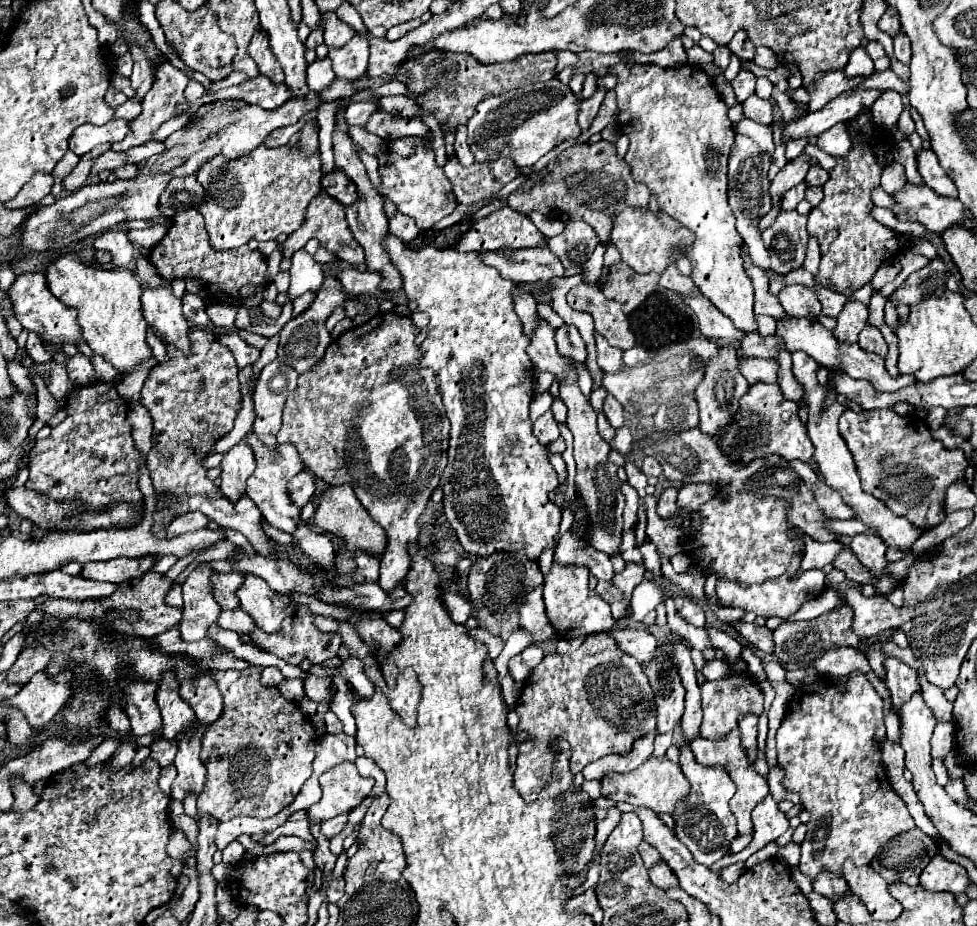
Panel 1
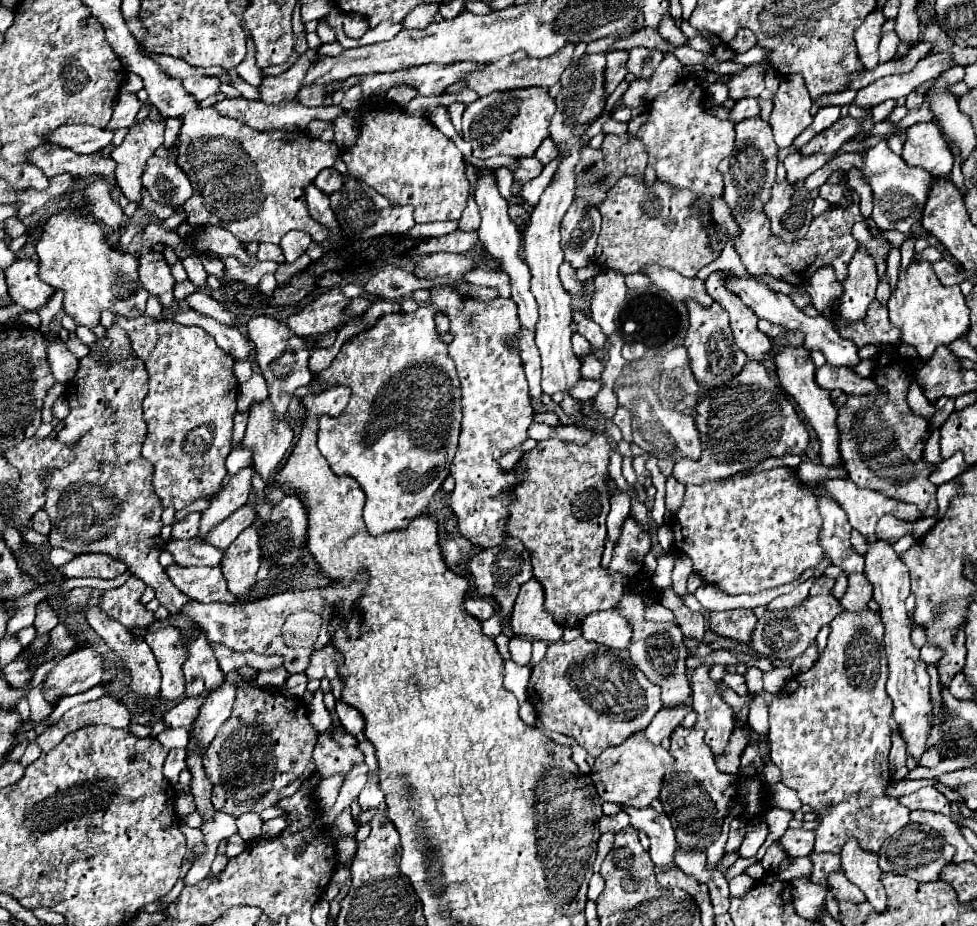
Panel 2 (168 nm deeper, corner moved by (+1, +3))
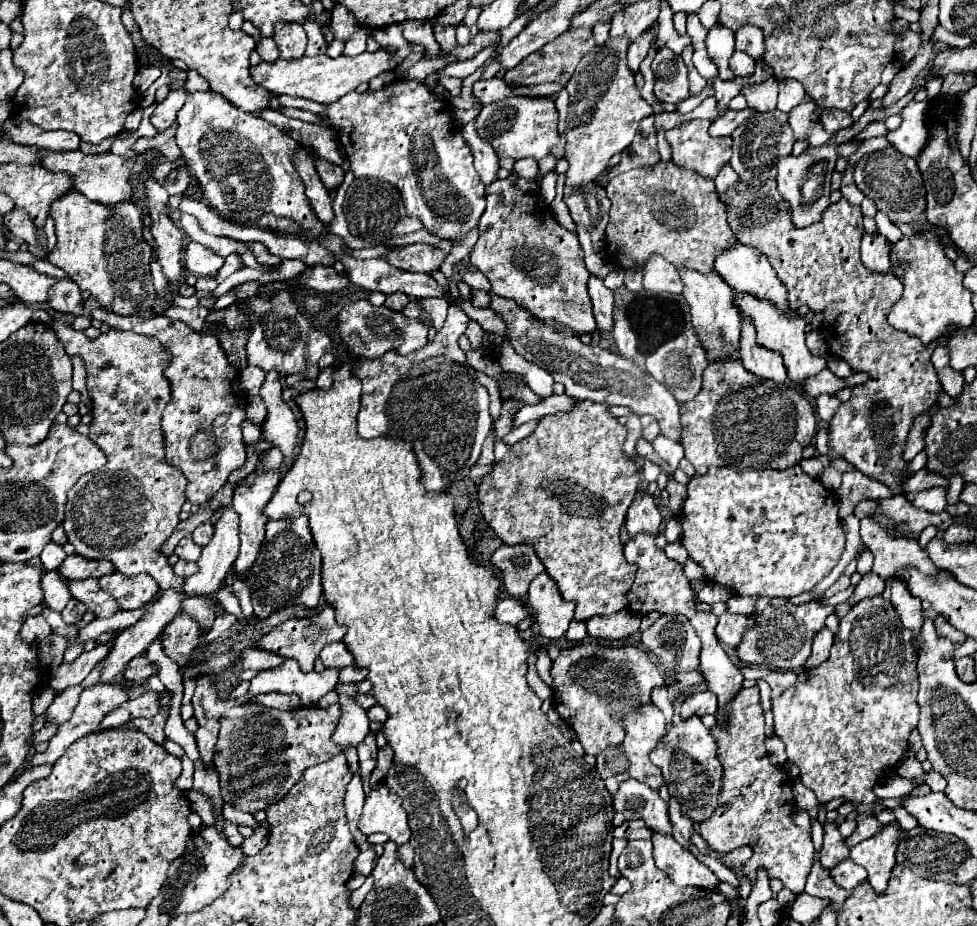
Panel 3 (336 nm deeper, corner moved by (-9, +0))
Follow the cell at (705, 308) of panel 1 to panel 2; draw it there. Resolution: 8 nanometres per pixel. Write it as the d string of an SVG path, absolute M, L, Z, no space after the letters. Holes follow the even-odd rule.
M645 265L641 269L641 273L645 273L651 283L667 293L671 293L673 299L677 301L685 301L685 299L693 299L697 303L701 303L703 307L709 307L713 303L713 299L709 297L709 293L705 291L705 283L701 279L689 279L683 277L681 273L673 271L673 269L663 269L659 265Z

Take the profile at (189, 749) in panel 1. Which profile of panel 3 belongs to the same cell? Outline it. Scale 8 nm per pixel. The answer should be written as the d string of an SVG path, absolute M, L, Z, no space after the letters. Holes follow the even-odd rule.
M285 660L281 666L263 670L259 672L251 684L249 684L249 696L257 694L269 694L269 692L279 692L279 694L299 694L303 706L315 706L321 696L331 692L337 686L337 676L339 670L323 670L321 674L317 672L301 672L299 664L295 660Z

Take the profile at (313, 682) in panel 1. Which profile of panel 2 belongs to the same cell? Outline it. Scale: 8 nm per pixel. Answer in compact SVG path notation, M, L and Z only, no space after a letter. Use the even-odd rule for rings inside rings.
M329 643L311 653L311 661L309 661L309 667L305 669L305 673L309 679L323 679L323 677L335 679L339 665L341 665L341 655L335 653L333 645Z

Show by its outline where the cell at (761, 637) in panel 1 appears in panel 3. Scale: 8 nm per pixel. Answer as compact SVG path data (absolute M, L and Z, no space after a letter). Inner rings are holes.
M725 612L719 616L715 634L721 644L735 648L735 646L739 646L739 640L743 640L743 634L747 634L747 630L751 630L751 626L753 626L753 616Z

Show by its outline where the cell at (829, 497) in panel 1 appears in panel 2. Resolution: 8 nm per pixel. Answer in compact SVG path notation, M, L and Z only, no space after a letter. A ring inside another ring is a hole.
M833 479L823 481L821 485L843 507L851 527L865 537L875 535L877 521L887 513L895 515L901 521L911 521L911 505L891 499L881 491L861 489L851 479Z

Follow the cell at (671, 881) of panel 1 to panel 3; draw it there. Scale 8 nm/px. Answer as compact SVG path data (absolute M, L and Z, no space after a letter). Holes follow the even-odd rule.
M629 778L619 786L617 794L613 796L613 806L625 816L625 820L641 818L649 830L671 834L667 804L659 798L657 790L651 790L637 780Z

